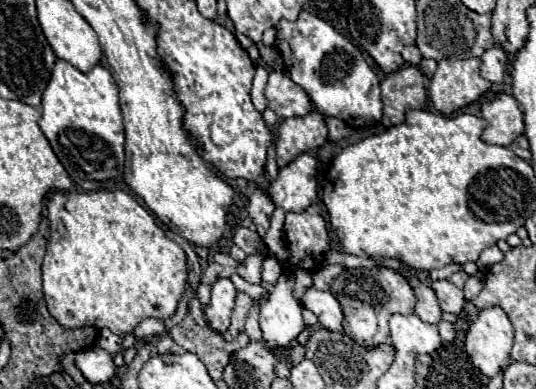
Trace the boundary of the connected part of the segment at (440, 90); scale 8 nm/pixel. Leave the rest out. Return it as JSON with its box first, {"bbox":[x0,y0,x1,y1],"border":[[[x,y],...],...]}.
{"bbox":[428,58,492,116],"border":[[[480,58],[440,60],[430,80],[428,94],[434,108],[450,116],[476,102],[490,86],[492,84],[480,76]]]}

